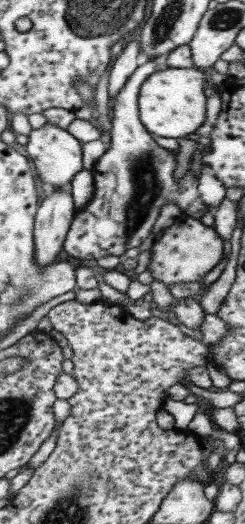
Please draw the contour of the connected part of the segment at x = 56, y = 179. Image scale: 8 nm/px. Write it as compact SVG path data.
M46 123L41 128L32 130L28 137L27 151L33 159L37 172L44 182L43 189L56 189L64 183L71 183L75 175L85 169L83 162L83 142L74 137L67 128L62 129L54 123Z

